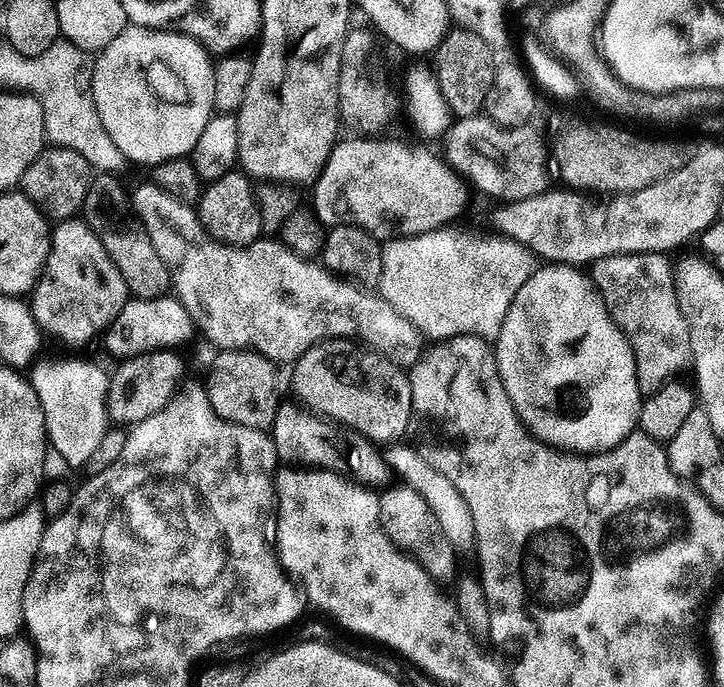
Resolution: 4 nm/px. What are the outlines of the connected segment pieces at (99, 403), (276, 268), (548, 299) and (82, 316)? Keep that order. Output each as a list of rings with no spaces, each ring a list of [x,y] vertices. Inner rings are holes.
[[[72,358],[33,361],[28,377],[42,405],[49,447],[70,466],[83,467],[107,432],[109,373],[92,362]]]
[[[151,182],[140,184],[136,189],[131,189],[130,199],[132,202],[132,211],[142,222],[142,226],[146,230],[146,234],[150,234],[150,243],[153,244],[154,250],[158,250],[158,258],[162,258],[162,262],[166,266],[170,277],[170,288],[176,299],[182,302],[182,306],[186,306],[186,310],[190,314],[195,331],[200,332],[212,344],[217,344],[215,347],[220,350],[229,348],[246,348],[254,352],[260,352],[262,355],[275,362],[277,365],[291,365],[302,354],[313,351],[323,340],[361,340],[368,348],[373,348],[376,351],[377,357],[391,360],[392,363],[400,365],[401,368],[407,370],[416,363],[416,359],[420,357],[420,353],[426,347],[425,337],[420,335],[418,329],[413,326],[406,318],[402,318],[402,314],[398,314],[398,310],[394,310],[394,306],[390,306],[390,302],[386,302],[375,291],[365,290],[361,285],[354,284],[350,280],[345,280],[339,276],[329,272],[324,267],[323,263],[317,262],[312,258],[305,258],[294,254],[287,248],[279,239],[276,238],[261,238],[255,240],[252,244],[237,246],[234,244],[222,244],[219,240],[212,239],[210,233],[200,224],[200,218],[197,209],[190,204],[178,202],[178,198],[170,198],[170,194],[162,191],[158,185]]]
[[[548,262],[543,266],[537,267],[536,271],[530,274],[530,278],[526,278],[522,290],[518,290],[518,294],[514,294],[514,302],[510,302],[510,310],[506,310],[506,318],[502,322],[502,330],[495,338],[494,351],[497,372],[502,380],[502,386],[506,388],[506,394],[514,406],[520,423],[524,425],[528,432],[540,440],[541,443],[547,444],[549,448],[573,454],[591,454],[594,452],[608,452],[614,446],[621,444],[629,434],[637,431],[642,393],[636,378],[632,347],[628,345],[624,332],[618,330],[615,322],[610,318],[610,314],[600,297],[600,292],[592,282],[591,275],[584,273],[583,276],[580,272],[583,271],[579,267],[555,262]]]
[[[83,219],[59,221],[51,229],[50,235],[52,241],[44,269],[40,280],[30,293],[32,316],[36,319],[36,327],[45,337],[53,336],[72,348],[80,348],[83,344],[90,343],[95,336],[96,339],[103,337],[114,318],[118,318],[122,306],[130,299],[130,293],[122,274],[118,274],[118,266],[110,262],[110,254],[106,254],[102,242],[98,242],[94,230],[90,230],[90,226],[85,224]]]

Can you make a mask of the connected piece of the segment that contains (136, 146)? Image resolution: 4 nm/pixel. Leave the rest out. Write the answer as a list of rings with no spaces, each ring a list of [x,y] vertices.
[[[131,22],[125,26],[122,34],[118,34],[118,38],[114,38],[114,42],[110,42],[110,46],[106,46],[98,53],[92,65],[92,97],[94,98],[94,106],[98,110],[98,118],[102,118],[102,126],[106,126],[106,134],[110,134],[110,139],[114,141],[114,146],[118,146],[118,150],[122,150],[125,161],[132,163],[133,160],[136,164],[155,166],[179,156],[187,157],[192,153],[194,142],[198,142],[203,128],[206,127],[206,122],[214,114],[212,107],[212,98],[214,96],[213,67],[213,57],[207,48],[200,45],[199,40],[190,38],[181,32],[163,28],[147,28],[146,26],[138,26]]]

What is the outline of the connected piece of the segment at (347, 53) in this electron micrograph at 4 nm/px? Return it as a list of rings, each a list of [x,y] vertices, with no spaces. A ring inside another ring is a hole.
[[[353,27],[344,35],[344,41],[340,47],[340,73],[338,74],[338,94],[340,95],[340,116],[345,121],[352,121],[361,126],[360,129],[366,134],[380,134],[384,127],[396,116],[396,111],[401,111],[402,100],[392,89],[392,84],[388,81],[388,76],[384,72],[379,72],[372,65],[372,36],[373,33],[367,27]]]

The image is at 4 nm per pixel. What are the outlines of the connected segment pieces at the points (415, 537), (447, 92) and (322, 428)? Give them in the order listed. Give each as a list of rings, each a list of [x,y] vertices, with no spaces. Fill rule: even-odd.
[[[389,487],[379,493],[382,530],[388,535],[392,545],[399,548],[401,552],[407,552],[428,572],[432,580],[442,582],[442,580],[450,579],[451,581],[457,575],[457,553],[443,536],[438,526],[438,519],[427,508],[426,500],[410,487],[399,487]]]
[[[459,26],[449,30],[436,47],[434,53],[436,81],[453,117],[481,115],[486,98],[490,94],[490,86],[494,82],[498,63],[497,57],[492,56],[495,56],[494,49],[489,44],[482,42],[480,36],[475,36]]]
[[[281,403],[270,429],[277,461],[297,468],[319,468],[326,472],[336,472],[371,490],[383,489],[389,483],[387,480],[393,479],[394,475],[384,461],[383,451],[361,432],[337,426],[323,416],[307,414],[297,403],[291,403]]]

